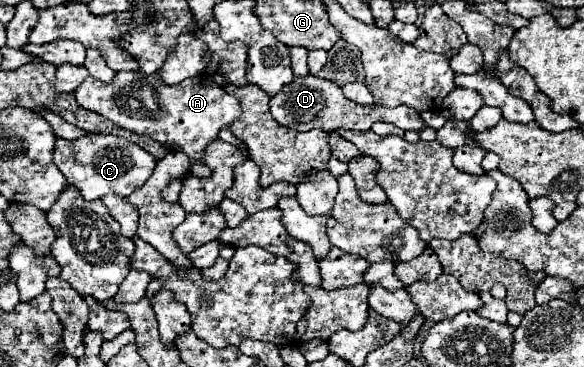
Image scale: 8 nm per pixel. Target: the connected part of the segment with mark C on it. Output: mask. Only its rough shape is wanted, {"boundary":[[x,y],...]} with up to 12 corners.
{"boundary":[[118,135],[58,139],[54,163],[86,201],[128,197],[156,159]]}

